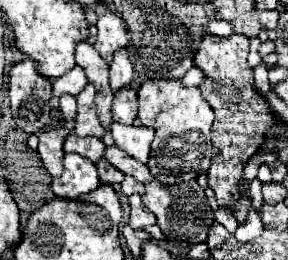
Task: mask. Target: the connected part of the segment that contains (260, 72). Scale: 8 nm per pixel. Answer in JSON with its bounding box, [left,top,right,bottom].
[254,61,271,94]

